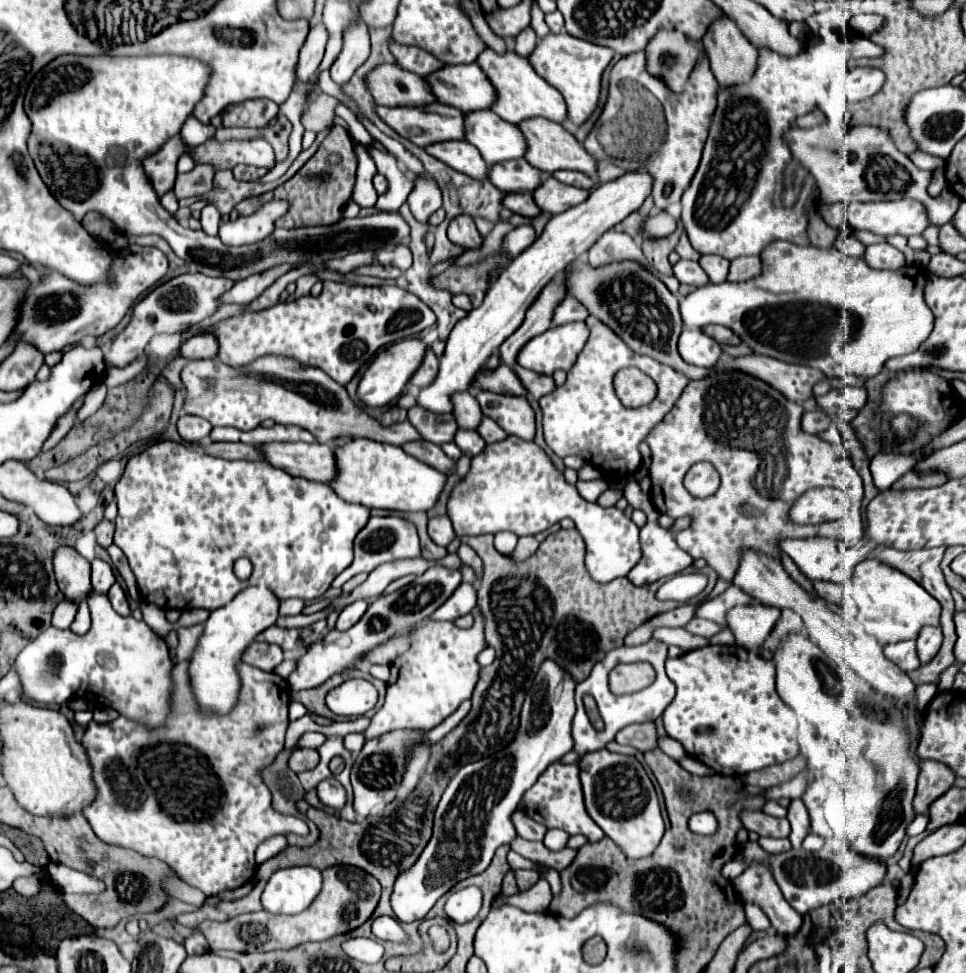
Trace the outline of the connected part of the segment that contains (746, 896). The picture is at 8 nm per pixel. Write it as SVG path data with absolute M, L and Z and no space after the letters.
M751 863L737 879L733 879L733 887L741 901L753 901L767 913L779 935L791 937L801 927L801 915L785 901L767 865Z

